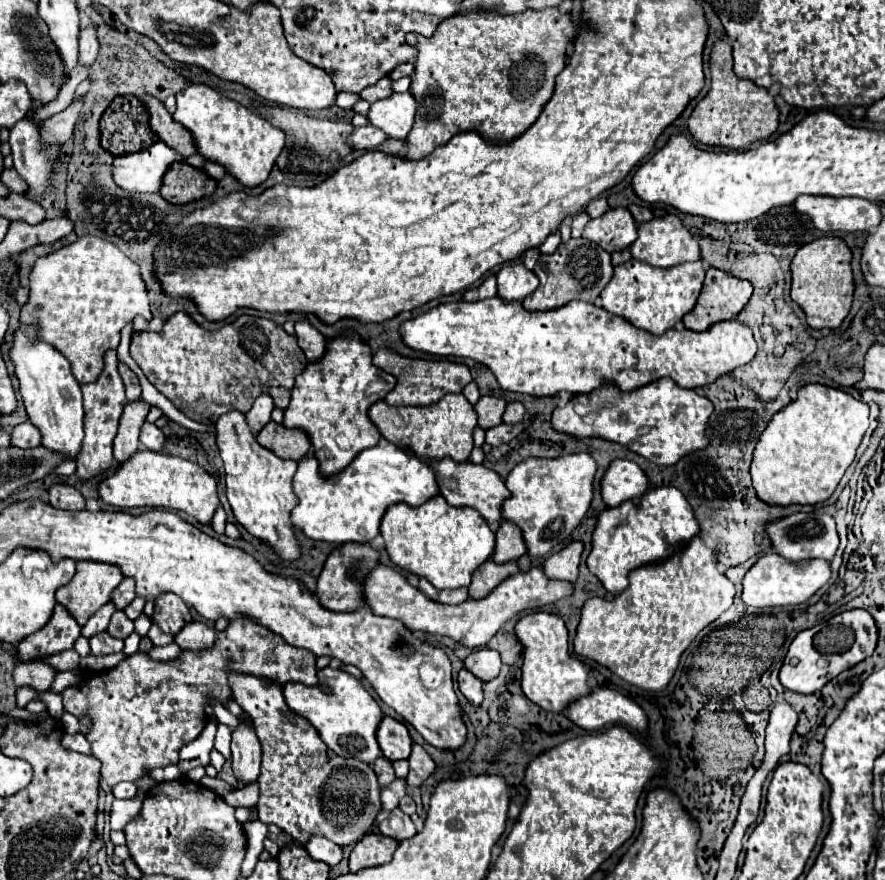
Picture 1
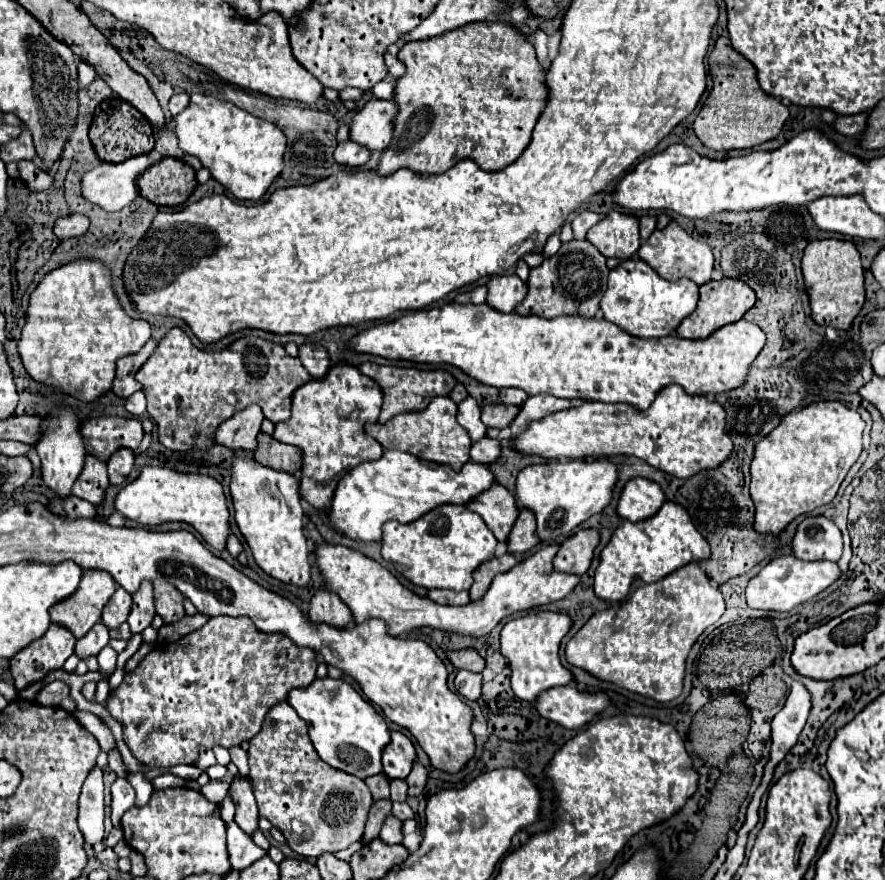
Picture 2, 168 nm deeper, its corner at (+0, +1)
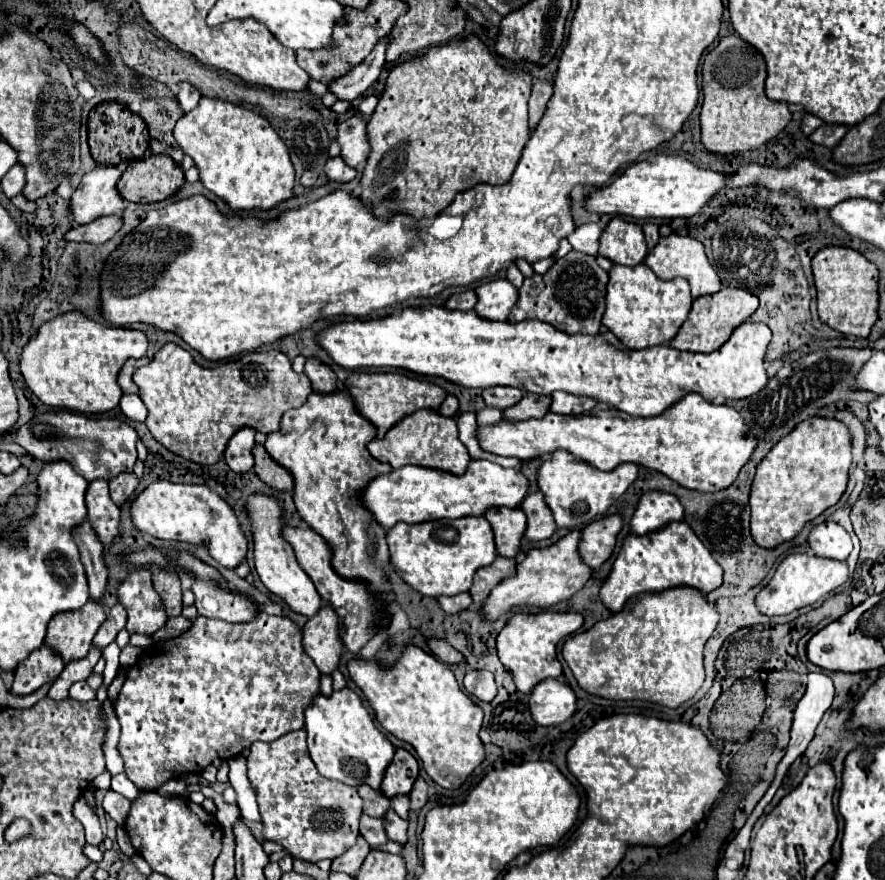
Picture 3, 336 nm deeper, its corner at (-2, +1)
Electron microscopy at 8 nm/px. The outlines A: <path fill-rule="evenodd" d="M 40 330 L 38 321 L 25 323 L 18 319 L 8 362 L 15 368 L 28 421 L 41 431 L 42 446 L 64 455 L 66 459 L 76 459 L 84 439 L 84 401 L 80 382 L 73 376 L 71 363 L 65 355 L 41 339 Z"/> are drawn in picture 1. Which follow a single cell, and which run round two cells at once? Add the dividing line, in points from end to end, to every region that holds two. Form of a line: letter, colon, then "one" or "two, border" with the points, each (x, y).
A: one

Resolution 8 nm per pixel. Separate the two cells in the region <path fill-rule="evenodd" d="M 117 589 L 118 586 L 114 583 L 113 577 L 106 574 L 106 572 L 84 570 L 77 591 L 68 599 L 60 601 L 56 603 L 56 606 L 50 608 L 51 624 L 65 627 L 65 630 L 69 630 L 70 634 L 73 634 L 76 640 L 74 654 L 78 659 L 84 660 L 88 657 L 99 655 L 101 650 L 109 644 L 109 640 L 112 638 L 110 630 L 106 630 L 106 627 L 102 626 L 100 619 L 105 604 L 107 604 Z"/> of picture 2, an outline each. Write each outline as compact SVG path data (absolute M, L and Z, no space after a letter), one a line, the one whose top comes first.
M84 570L77 591L68 599L60 601L56 603L56 606L50 608L51 624L65 627L65 630L69 630L70 634L73 634L75 640L85 638L88 631L100 622L105 604L107 604L117 589L118 586L114 583L113 577L106 574L106 572L100 570Z
M98 622L88 631L85 638L76 640L74 654L80 660L99 655L101 650L109 644L111 638L110 630L106 630L106 627Z

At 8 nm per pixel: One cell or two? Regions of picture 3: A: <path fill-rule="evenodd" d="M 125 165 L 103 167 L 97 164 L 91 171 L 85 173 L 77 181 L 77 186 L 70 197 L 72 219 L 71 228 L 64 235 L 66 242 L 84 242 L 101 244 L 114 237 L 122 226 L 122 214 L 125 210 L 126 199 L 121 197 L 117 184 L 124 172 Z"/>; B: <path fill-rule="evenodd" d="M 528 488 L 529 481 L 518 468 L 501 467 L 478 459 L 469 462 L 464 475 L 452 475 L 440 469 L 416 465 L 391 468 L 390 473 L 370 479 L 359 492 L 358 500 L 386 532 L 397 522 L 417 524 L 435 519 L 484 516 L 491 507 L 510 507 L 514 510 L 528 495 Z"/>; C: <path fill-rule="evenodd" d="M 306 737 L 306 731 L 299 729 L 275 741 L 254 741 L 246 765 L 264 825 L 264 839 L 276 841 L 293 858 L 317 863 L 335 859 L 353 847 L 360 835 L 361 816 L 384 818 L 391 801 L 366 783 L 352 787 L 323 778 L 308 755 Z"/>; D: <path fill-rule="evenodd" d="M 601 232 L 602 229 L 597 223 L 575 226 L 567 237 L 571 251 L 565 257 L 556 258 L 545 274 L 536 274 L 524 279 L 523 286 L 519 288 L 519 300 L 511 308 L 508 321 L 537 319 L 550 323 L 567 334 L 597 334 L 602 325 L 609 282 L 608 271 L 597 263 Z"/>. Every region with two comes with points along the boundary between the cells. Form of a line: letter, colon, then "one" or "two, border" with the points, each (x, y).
A: two, border (121, 214), (102, 215), (89, 222), (73, 225)
B: one
C: two, border (357, 787), (358, 794), (363, 801), (364, 813)
D: two, border (572, 248), (584, 253), (596, 256)

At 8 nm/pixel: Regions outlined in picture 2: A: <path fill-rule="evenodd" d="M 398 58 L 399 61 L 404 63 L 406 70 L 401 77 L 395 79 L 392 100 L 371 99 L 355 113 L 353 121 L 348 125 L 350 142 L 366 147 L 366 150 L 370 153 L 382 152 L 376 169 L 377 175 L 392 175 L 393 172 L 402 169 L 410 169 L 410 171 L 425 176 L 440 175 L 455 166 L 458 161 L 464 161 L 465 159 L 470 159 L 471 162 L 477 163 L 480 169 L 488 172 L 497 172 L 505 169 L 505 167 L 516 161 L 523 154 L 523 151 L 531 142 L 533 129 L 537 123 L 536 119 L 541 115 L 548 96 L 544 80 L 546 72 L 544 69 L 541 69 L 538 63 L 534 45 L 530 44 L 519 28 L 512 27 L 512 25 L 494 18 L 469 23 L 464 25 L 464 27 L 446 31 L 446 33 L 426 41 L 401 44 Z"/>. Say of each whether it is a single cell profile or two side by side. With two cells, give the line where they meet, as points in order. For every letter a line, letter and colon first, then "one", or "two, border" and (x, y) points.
A: two, border (392, 100), (396, 106), (396, 112), (391, 125), (392, 134), (390, 141), (382, 151)

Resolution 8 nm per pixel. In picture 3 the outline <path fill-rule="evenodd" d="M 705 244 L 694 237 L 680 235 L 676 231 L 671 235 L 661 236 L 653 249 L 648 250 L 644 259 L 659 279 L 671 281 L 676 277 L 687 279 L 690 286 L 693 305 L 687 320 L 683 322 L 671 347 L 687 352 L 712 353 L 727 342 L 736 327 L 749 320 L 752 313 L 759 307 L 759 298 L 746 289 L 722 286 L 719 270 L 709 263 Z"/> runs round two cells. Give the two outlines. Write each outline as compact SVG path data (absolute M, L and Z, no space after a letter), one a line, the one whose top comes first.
M675 231L671 235L667 235L667 237L661 236L658 239L655 247L648 250L644 263L663 281L671 281L676 279L676 277L687 279L691 296L695 300L695 298L701 297L701 295L717 293L722 288L718 274L719 270L709 263L707 257L704 243L694 239L694 237L680 235Z
M722 286L717 293L701 295L693 300L691 312L675 338L671 340L671 347L680 351L712 353L727 342L736 327L748 321L758 307L759 298L738 287Z

